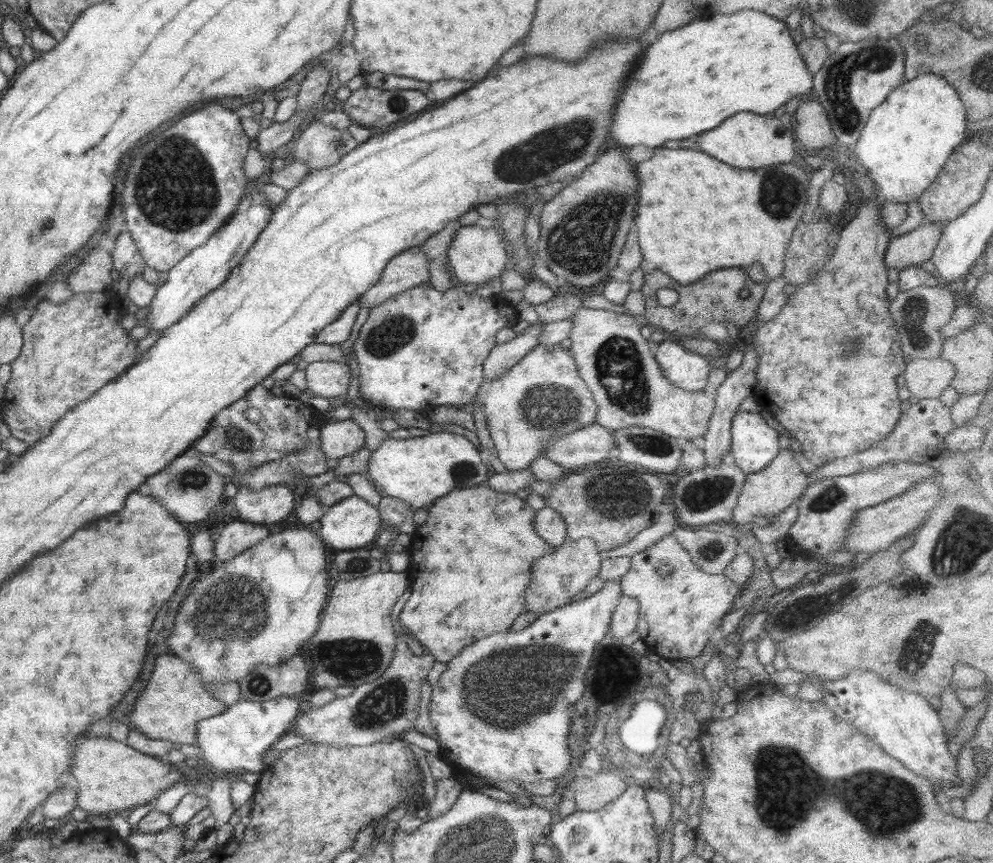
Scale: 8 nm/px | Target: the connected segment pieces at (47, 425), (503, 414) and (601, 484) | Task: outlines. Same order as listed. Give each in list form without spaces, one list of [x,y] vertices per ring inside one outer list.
[[[113,290],[73,294],[66,302],[53,303],[35,300],[35,312],[21,328],[23,345],[18,358],[10,364],[11,377],[6,384],[2,400],[3,421],[12,438],[24,442],[28,447],[48,436],[52,427],[76,405],[87,401],[108,382],[120,377],[137,362],[140,354],[136,351],[137,341],[128,337],[128,330],[120,325],[124,314],[123,303],[116,298]]]
[[[559,344],[536,345],[522,360],[518,361],[518,364],[506,370],[502,378],[494,382],[483,382],[469,410],[473,411],[473,404],[480,403],[500,462],[510,471],[516,472],[528,469],[530,464],[541,456],[542,449],[552,439],[558,439],[596,423],[597,406],[590,392],[578,374],[576,362],[569,349],[563,349]]]
[[[622,462],[620,468],[613,468],[612,465],[603,463],[596,465],[596,468],[585,466],[580,474],[570,472],[552,481],[550,492],[545,497],[545,504],[560,514],[560,518],[566,523],[568,537],[572,540],[591,538],[599,552],[602,552],[630,542],[641,530],[652,526],[657,517],[657,509],[666,502],[668,492],[669,488],[655,473],[644,472],[638,465],[628,466],[628,463]]]

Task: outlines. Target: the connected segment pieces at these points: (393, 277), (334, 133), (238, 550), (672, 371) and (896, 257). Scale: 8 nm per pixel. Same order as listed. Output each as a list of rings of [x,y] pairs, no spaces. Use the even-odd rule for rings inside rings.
[[[412,247],[392,258],[380,280],[359,297],[362,310],[382,304],[405,290],[429,283],[429,258],[420,247]]]
[[[311,119],[292,142],[289,161],[306,163],[311,170],[326,168],[338,163],[357,145],[347,129],[340,130]]]
[[[233,519],[216,532],[218,539],[214,543],[214,554],[217,561],[230,561],[269,535],[265,526]]]
[[[662,341],[656,346],[655,359],[664,377],[684,391],[704,392],[712,368],[707,357],[703,357],[688,345]]]
[[[922,222],[920,227],[894,237],[885,252],[885,265],[902,270],[913,265],[921,265],[933,255],[938,244],[941,228],[945,222]]]

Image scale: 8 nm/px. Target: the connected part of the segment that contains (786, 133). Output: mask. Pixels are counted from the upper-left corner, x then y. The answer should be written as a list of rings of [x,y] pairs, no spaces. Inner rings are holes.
[[[736,113],[715,129],[697,134],[697,149],[737,169],[759,169],[792,162],[799,147],[794,138],[793,121],[773,114]]]

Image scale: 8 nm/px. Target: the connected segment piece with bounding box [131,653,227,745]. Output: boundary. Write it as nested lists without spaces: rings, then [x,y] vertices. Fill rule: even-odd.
[[[167,653],[156,658],[154,670],[148,681],[148,685],[142,690],[142,694],[134,705],[132,711],[131,724],[143,735],[154,740],[167,740],[178,744],[196,744],[197,724],[205,718],[212,718],[217,714],[222,714],[227,710],[227,706],[213,697],[206,690],[205,682],[201,679],[199,672],[188,661],[181,660],[175,654]]]

